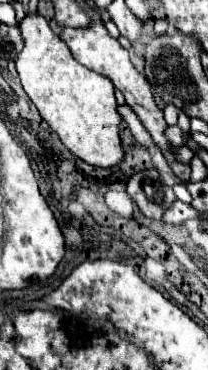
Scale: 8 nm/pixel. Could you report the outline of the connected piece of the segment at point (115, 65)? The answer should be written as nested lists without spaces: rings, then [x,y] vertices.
[[[93,16],[93,22],[91,22],[89,28],[81,28],[81,30],[65,28],[65,30],[59,34],[59,38],[69,46],[71,54],[73,54],[73,58],[75,58],[77,62],[81,62],[83,66],[87,66],[87,68],[91,68],[91,70],[103,74],[105,78],[109,78],[109,80],[113,82],[115,88],[119,88],[119,90],[123,92],[125,102],[127,102],[127,104],[133,108],[133,112],[139,116],[141,124],[143,124],[145,130],[151,134],[153,142],[161,148],[161,152],[163,152],[167,164],[171,166],[171,170],[175,172],[175,176],[177,176],[181,182],[189,184],[189,180],[191,180],[191,166],[189,166],[189,164],[183,164],[183,162],[179,162],[179,160],[175,158],[175,148],[173,148],[173,146],[169,144],[169,140],[165,138],[167,122],[165,122],[165,118],[163,118],[163,110],[157,106],[147,78],[145,78],[141,72],[135,70],[135,66],[133,66],[131,60],[129,60],[129,52],[127,52],[115,38],[109,36],[109,32],[105,30],[103,22],[101,22],[97,16]]]

